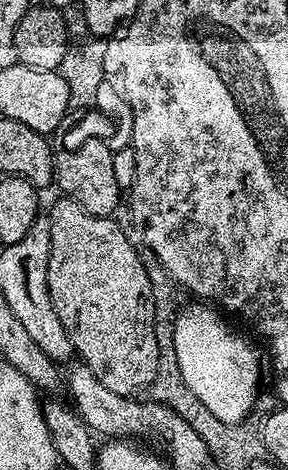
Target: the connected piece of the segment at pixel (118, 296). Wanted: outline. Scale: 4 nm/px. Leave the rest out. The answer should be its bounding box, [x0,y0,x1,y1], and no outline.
[46,196,162,397]

